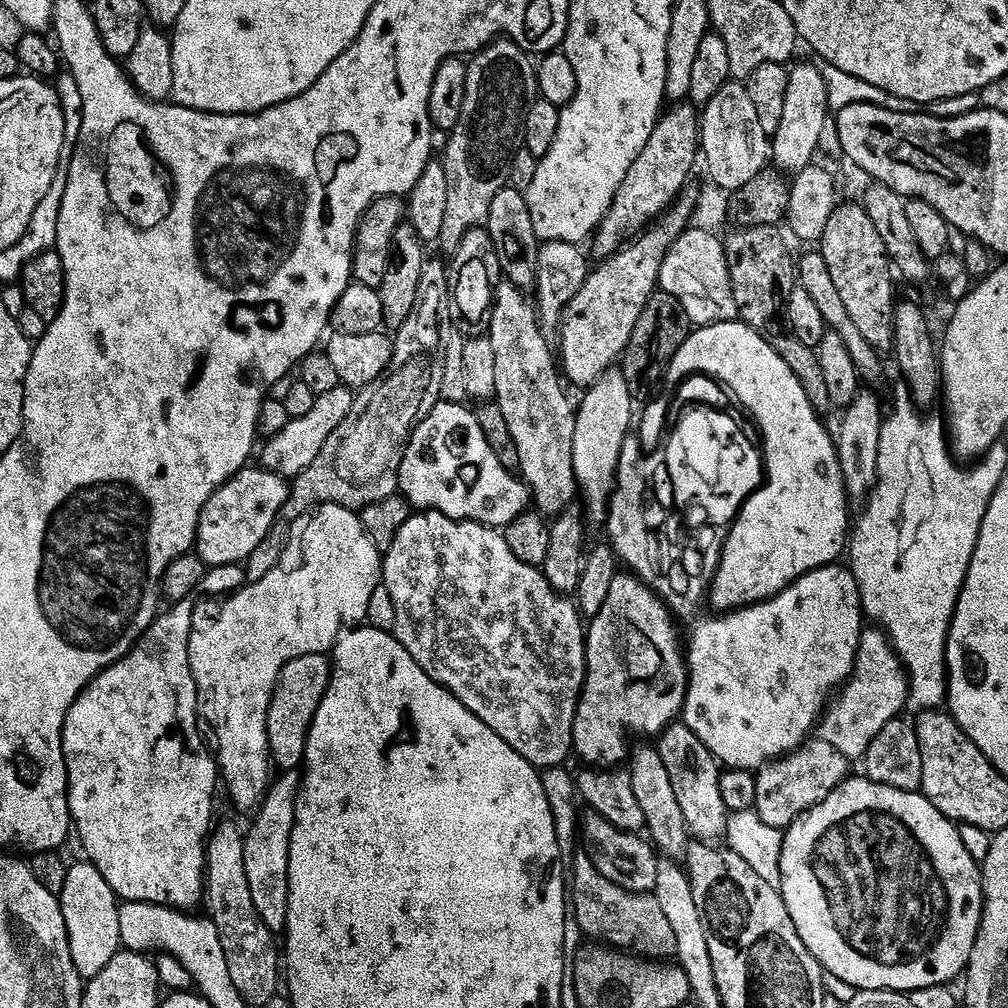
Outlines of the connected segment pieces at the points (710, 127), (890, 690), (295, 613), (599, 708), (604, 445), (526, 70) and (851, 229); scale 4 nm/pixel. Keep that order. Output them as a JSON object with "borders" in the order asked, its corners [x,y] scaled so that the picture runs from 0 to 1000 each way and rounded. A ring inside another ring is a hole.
{"borders":[[[[723,81],[704,97],[702,103],[696,107],[696,122],[694,125],[694,146],[696,148],[696,163],[702,166],[702,171],[706,174],[706,179],[714,187],[719,187],[719,191],[730,190],[740,181],[747,177],[752,177],[756,168],[764,163],[764,136],[760,129],[756,129],[752,122],[752,108],[748,106],[748,101],[744,98],[742,84],[738,81]]],[[[862,622],[853,630],[849,660],[840,679],[828,688],[812,715],[813,733],[823,736],[843,756],[856,755],[863,736],[885,714],[898,705],[901,696],[901,669],[889,650],[881,630],[872,622]]],[[[319,500],[305,513],[302,522],[302,541],[298,544],[298,561],[295,563],[289,563],[286,558],[279,559],[278,563],[268,565],[264,573],[243,578],[238,586],[229,588],[221,598],[214,593],[202,593],[190,605],[187,648],[200,710],[214,721],[212,746],[216,751],[221,781],[222,778],[226,781],[231,800],[246,808],[253,807],[258,801],[272,773],[264,716],[278,666],[292,657],[292,653],[328,648],[342,625],[364,616],[367,589],[371,589],[371,585],[379,579],[379,547],[365,532],[350,505]]],[[[613,569],[609,577],[605,577],[605,589],[601,589],[601,597],[597,600],[597,605],[586,612],[585,618],[581,623],[581,674],[579,676],[579,685],[575,691],[575,699],[571,702],[571,711],[567,721],[567,741],[570,749],[576,750],[583,760],[615,760],[620,757],[621,751],[625,746],[625,737],[623,738],[622,726],[628,726],[631,730],[654,731],[655,727],[668,717],[678,707],[681,688],[683,688],[683,660],[681,658],[681,647],[677,642],[677,631],[671,628],[672,616],[669,614],[667,607],[664,606],[663,600],[660,599],[652,588],[646,583],[639,580],[630,570]]],[[[608,363],[597,371],[578,390],[571,405],[569,423],[569,474],[574,495],[579,495],[577,504],[582,519],[598,525],[603,519],[603,506],[607,487],[611,484],[611,467],[617,454],[617,442],[625,435],[629,425],[627,401],[629,394],[618,368]]],[[[493,38],[467,57],[458,117],[443,136],[438,162],[442,169],[442,216],[435,245],[447,252],[466,228],[483,223],[486,204],[504,183],[508,159],[518,143],[520,113],[533,98],[529,57],[503,38]]],[[[830,201],[829,207],[823,212],[823,220],[819,220],[819,228],[812,239],[812,249],[819,256],[827,284],[831,284],[831,293],[839,308],[843,308],[847,323],[855,327],[855,335],[859,335],[859,339],[863,339],[863,343],[867,343],[870,349],[884,350],[889,340],[885,315],[891,298],[885,287],[887,267],[879,252],[879,243],[867,225],[867,220],[863,220],[863,212],[859,212],[856,201]]]]}

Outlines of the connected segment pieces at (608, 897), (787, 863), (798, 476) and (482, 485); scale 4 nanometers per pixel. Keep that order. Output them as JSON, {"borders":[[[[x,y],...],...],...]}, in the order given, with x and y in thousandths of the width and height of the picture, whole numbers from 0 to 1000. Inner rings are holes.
{"borders":[[[[572,848],[565,857],[565,905],[570,909],[576,926],[588,934],[598,935],[600,938],[628,948],[656,954],[670,949],[669,922],[661,912],[661,906],[658,905],[657,899],[653,899],[650,888],[623,885],[619,881],[615,881],[609,875],[597,871],[597,867],[593,867],[586,848],[578,848]]],[[[860,772],[838,774],[814,798],[793,810],[781,821],[778,825],[772,880],[796,935],[800,935],[800,942],[808,946],[818,964],[830,967],[836,974],[855,984],[875,982],[903,986],[916,980],[940,978],[945,975],[943,972],[947,968],[955,969],[962,954],[962,942],[966,942],[966,931],[970,931],[970,919],[976,902],[972,857],[962,851],[962,843],[958,843],[958,835],[954,835],[951,820],[939,813],[913,786],[891,784]]],[[[723,319],[721,321],[700,321],[691,324],[684,333],[683,338],[674,345],[669,351],[666,361],[660,370],[660,374],[665,378],[675,376],[679,369],[684,369],[686,372],[693,371],[705,375],[706,377],[715,373],[718,375],[719,386],[727,389],[734,396],[734,401],[750,416],[750,421],[754,424],[754,429],[758,432],[758,440],[756,439],[756,456],[760,461],[760,475],[755,479],[754,483],[746,489],[739,500],[734,503],[734,509],[731,510],[729,516],[726,517],[721,525],[722,533],[716,536],[714,546],[714,561],[710,566],[710,572],[706,575],[704,584],[704,597],[711,608],[717,609],[720,607],[728,607],[732,603],[740,603],[744,599],[754,599],[757,595],[767,595],[771,589],[778,587],[786,580],[789,575],[795,575],[801,567],[808,566],[809,563],[818,563],[820,560],[830,559],[834,554],[833,551],[838,551],[839,545],[843,540],[843,520],[841,524],[841,503],[843,497],[841,487],[837,481],[837,471],[835,470],[835,462],[831,458],[831,450],[829,449],[829,438],[826,430],[821,430],[821,425],[816,421],[814,410],[810,408],[810,405],[804,399],[804,395],[800,395],[800,387],[796,383],[796,379],[792,379],[792,375],[788,371],[788,367],[784,367],[784,363],[780,363],[780,359],[776,359],[774,352],[764,343],[764,339],[750,326],[745,325],[743,321],[737,319]]],[[[434,399],[409,426],[397,463],[396,487],[410,505],[438,508],[448,516],[469,516],[499,526],[526,500],[523,480],[515,471],[504,468],[505,461],[499,460],[482,438],[467,404]]]]}

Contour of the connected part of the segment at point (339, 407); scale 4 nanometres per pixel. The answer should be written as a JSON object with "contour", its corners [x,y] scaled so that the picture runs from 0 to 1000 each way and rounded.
{"contour":[[[340,383],[315,393],[308,411],[295,417],[286,417],[283,425],[275,433],[267,435],[257,459],[266,467],[283,474],[298,472],[300,466],[304,466],[304,462],[308,462],[308,458],[312,458],[312,454],[319,450],[319,442],[323,442],[323,435],[327,435],[327,431],[331,431],[331,427],[339,423],[343,411],[347,411],[350,396],[350,386]]]}

